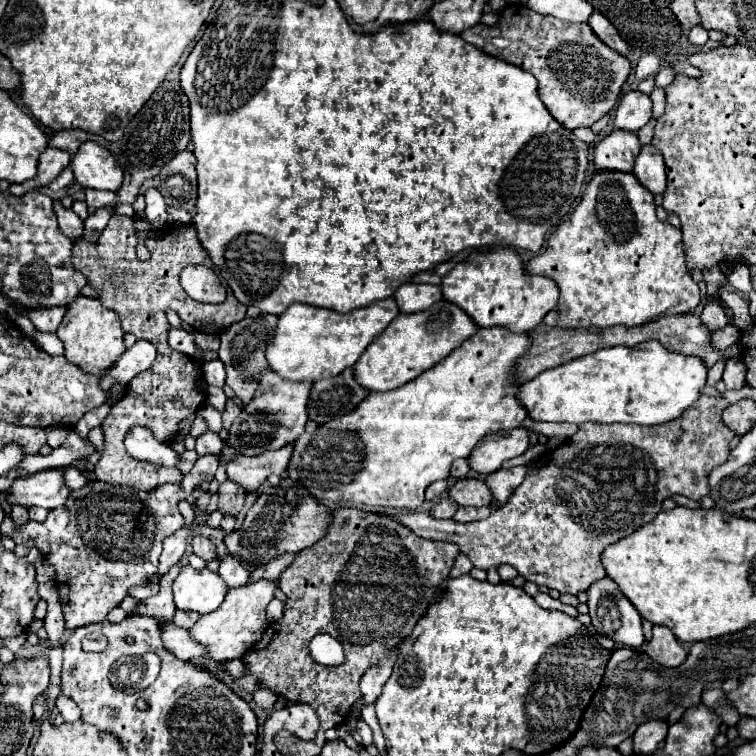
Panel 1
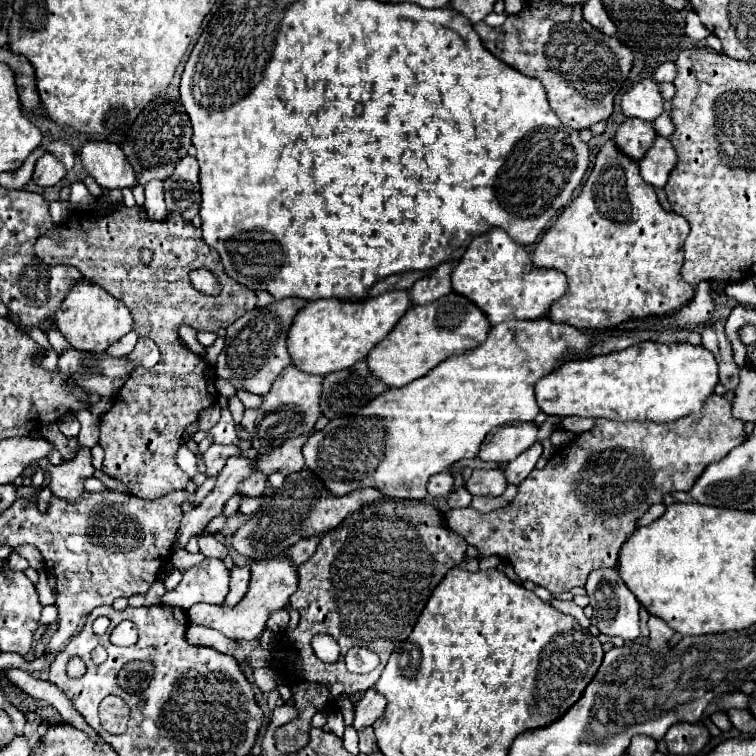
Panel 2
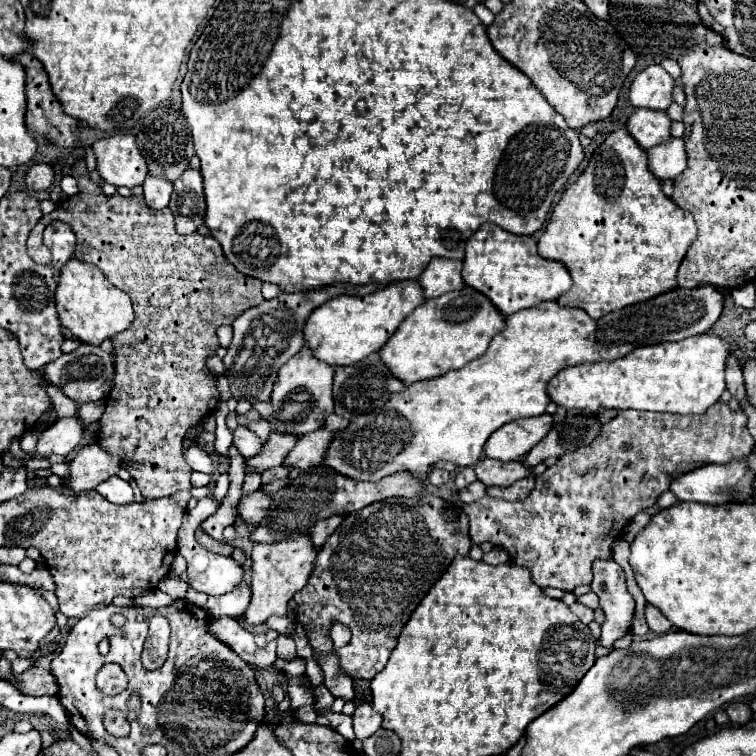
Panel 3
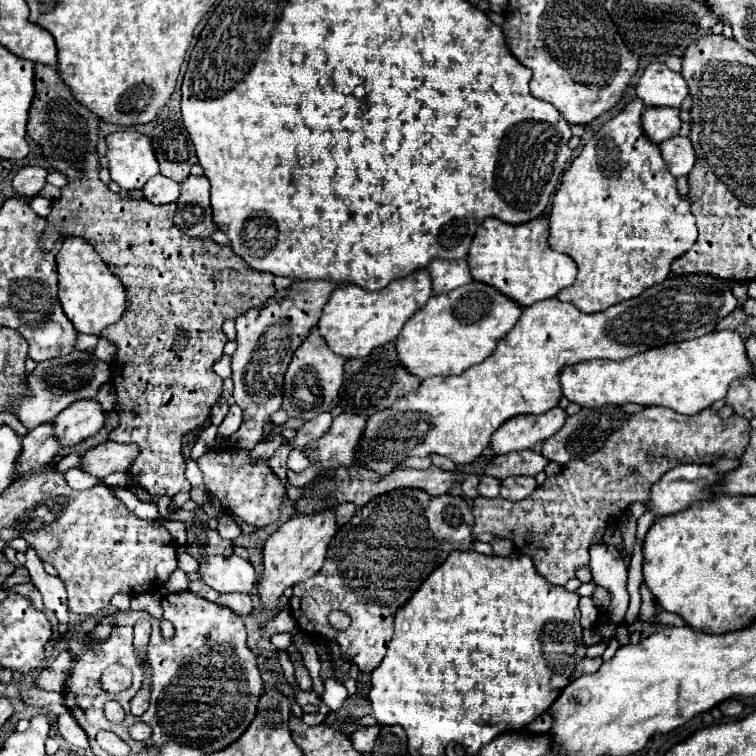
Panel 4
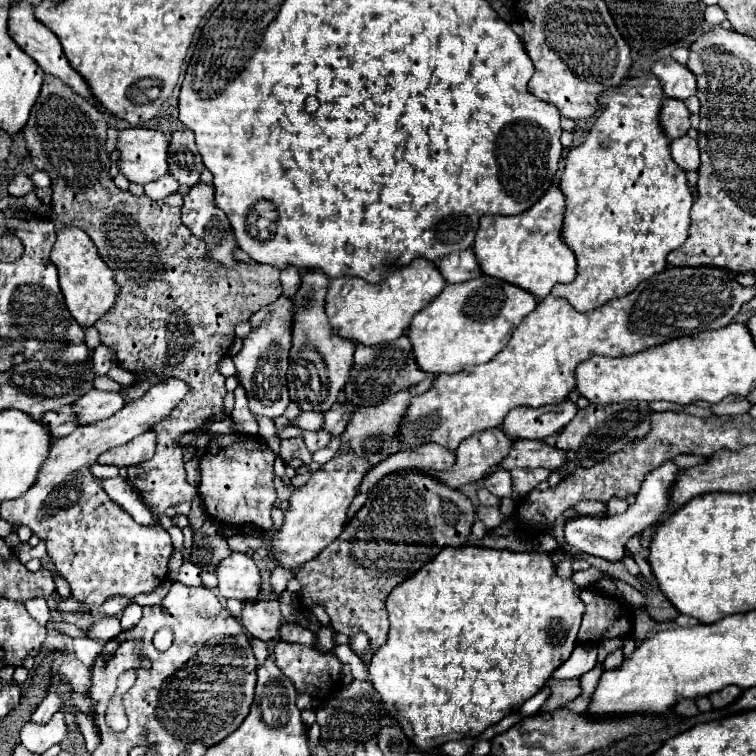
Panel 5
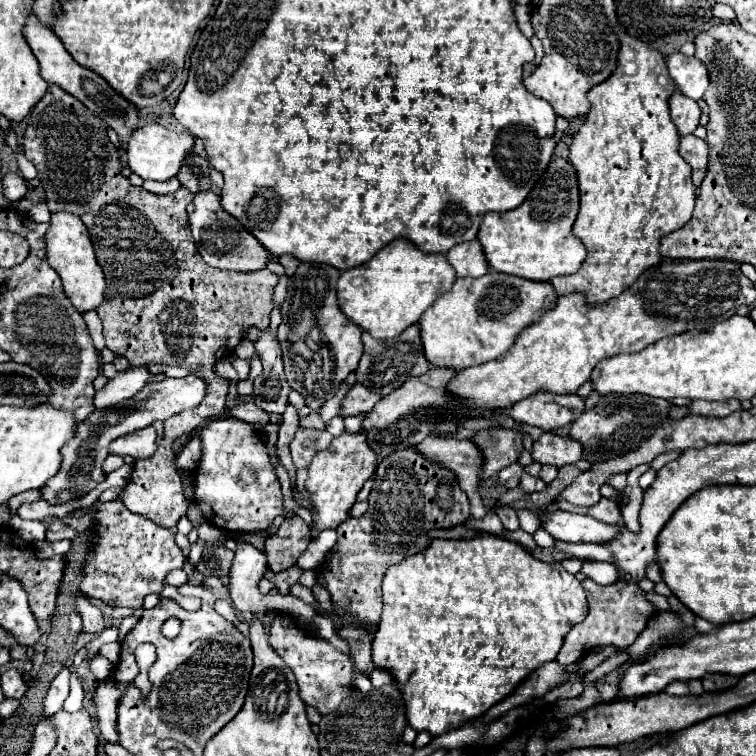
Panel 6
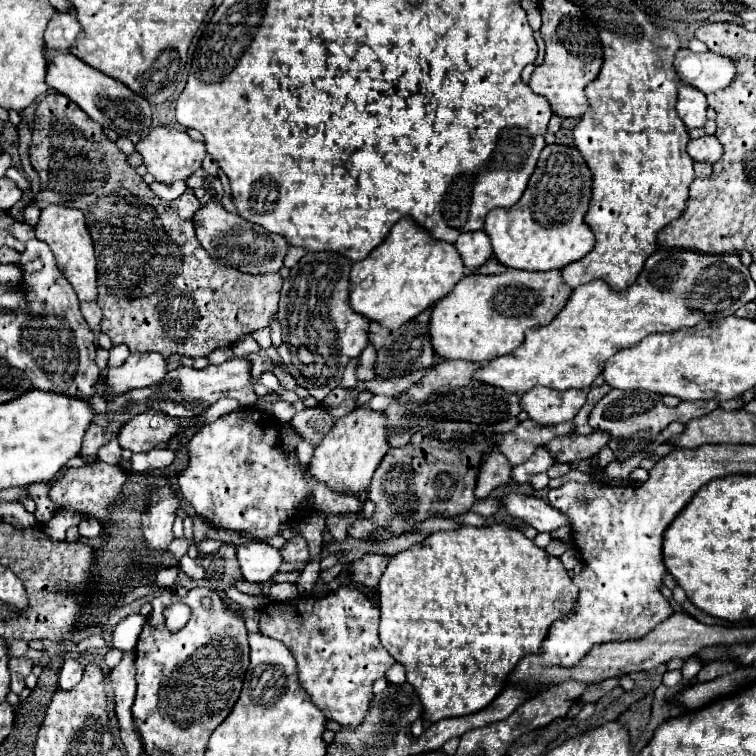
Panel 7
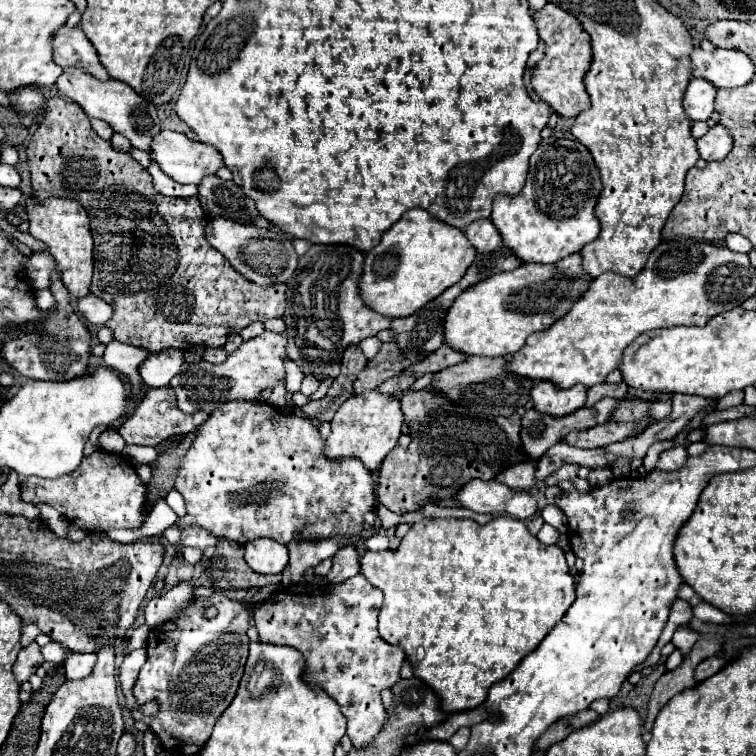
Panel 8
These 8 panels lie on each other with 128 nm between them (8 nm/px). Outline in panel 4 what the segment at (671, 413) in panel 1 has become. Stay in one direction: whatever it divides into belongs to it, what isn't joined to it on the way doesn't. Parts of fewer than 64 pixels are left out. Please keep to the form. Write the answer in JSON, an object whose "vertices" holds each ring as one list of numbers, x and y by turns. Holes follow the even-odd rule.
{"vertices":[[714,330,706,336,674,342,666,346,658,346,652,350,646,350,642,354,636,354,628,360,612,362,612,360,584,360,580,364,574,364,572,368,564,368,560,376,562,392,570,402,576,402,580,406,598,408,606,404,642,404,642,406,666,406,680,414,696,414,716,400,722,400,726,396,728,386,734,380,744,380,748,376,754,376,754,366,746,356,744,340,734,330]]}

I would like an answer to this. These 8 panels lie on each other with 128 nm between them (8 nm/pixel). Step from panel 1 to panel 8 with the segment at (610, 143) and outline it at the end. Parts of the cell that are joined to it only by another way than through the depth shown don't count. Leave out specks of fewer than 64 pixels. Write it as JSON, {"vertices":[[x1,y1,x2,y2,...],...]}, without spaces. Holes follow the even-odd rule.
{"vertices":[[692,78,684,96,684,110,692,120,708,120,714,112,716,86,706,78]]}

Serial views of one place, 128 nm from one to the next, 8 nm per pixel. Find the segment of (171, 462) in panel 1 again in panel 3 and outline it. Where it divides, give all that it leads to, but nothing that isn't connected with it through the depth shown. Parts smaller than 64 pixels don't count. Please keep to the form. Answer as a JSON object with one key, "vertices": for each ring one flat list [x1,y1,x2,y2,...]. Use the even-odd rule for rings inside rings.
{"vertices":[[190,446,190,448,184,452,184,456,186,456,186,462,188,462,188,466,190,466,192,470,208,472,208,474,214,472,214,460,212,460,212,456,210,456,206,450,202,450,200,446]]}

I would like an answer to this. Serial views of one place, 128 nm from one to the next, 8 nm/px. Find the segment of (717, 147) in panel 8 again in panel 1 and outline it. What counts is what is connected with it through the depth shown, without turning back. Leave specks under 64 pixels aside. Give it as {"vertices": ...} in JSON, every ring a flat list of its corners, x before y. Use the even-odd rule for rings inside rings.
{"vertices":[[642,146,632,172,652,194,662,194,666,190,666,164,656,146]]}

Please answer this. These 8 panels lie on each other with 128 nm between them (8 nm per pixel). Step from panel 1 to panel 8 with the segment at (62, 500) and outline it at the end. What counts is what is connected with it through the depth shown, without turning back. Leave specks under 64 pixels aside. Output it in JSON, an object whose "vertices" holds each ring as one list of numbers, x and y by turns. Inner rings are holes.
{"vertices":[[148,390,142,398,142,402,136,406,134,414,118,428,118,434,126,440,126,444,140,444,140,446,156,446,162,440,174,436,174,434,188,434,192,430,196,430,202,422,206,420,206,416,202,416,200,412,196,414,186,414,178,408,176,402,168,402,162,400,158,404,154,404,154,390]]}

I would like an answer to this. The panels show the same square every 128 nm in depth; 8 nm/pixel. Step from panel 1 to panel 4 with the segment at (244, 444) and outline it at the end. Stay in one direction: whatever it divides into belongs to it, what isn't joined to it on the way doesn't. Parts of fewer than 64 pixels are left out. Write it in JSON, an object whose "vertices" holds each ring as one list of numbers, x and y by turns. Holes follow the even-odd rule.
{"vertices":[[312,328,300,348,294,352,292,362,284,376,284,404,282,408,290,414,290,418,312,420,320,412,328,412,338,404,338,392,344,380,344,364,346,358,338,356,330,350,326,340,320,336,318,328]]}

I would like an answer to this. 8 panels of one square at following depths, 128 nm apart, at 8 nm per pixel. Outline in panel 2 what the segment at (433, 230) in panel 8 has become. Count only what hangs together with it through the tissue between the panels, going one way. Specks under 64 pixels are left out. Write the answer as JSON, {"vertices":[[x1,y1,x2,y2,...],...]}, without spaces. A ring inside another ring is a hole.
{"vertices":[[408,290,384,292,376,298,366,298,360,302,322,298,308,302,298,314,288,332,288,352,292,364,308,374,326,376,336,370,346,370,358,360,364,360,368,352,382,342,396,322,412,308]]}

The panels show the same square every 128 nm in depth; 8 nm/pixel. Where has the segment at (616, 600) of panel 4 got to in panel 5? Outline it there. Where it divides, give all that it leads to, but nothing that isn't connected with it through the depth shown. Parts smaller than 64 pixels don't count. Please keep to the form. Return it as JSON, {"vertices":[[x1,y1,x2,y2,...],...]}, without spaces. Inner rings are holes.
{"vertices":[[670,462,660,464,658,468,654,468,652,472,646,474,640,494,636,496,636,502,632,506,628,506,628,510,624,514,616,514,616,516,606,516,606,518,596,518,596,516,576,516,564,522,564,540,570,548,576,548,584,554,592,554,592,556,600,556,606,560,620,560,624,558,624,546,626,542,636,534,642,532,648,524,656,524,662,520,662,514,668,508,668,488,672,486,672,480,676,476,678,468]]}

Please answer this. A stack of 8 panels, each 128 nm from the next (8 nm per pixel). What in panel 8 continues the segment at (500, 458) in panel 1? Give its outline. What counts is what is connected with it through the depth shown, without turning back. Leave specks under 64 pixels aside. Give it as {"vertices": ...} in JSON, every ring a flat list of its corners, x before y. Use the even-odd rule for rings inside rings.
{"vertices":[[542,380,532,388,530,396,536,410,548,412,552,416,566,416,586,404,586,390,588,388,584,384,576,384,564,390,550,380]]}

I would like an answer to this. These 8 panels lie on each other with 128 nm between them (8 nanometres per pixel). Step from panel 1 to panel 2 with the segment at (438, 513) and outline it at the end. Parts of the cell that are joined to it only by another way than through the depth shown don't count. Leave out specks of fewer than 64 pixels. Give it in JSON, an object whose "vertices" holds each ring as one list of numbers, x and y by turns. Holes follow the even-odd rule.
{"vertices":[[464,486,456,488,456,490,450,494,450,498,448,498,450,508,462,508,462,506,468,506,470,502,472,502,472,494,470,494]]}

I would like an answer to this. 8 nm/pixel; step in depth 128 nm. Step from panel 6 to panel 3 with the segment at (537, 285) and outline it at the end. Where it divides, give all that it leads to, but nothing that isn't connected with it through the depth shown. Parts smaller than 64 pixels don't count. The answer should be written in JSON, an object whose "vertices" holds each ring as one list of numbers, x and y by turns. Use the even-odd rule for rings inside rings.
{"vertices":[[466,286,448,292,440,298,430,298,420,304,394,332,394,336,380,350,382,360,400,376,404,384,414,384,428,378,438,378,450,370,460,370,468,362,480,358,490,340,506,326,506,318,482,292]]}

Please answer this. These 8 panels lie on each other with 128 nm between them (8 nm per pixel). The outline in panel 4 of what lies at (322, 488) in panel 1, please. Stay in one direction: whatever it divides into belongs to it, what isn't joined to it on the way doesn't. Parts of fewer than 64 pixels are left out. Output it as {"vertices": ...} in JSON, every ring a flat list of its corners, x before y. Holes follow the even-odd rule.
{"vertices":[[710,274,668,276,664,282,646,288,640,296,614,304,596,314,584,314,574,304,560,302,558,298,548,298,540,304,532,304,532,308,526,308,522,312,516,326,506,334,506,338,498,342,494,354,488,356,488,360,468,368,460,376,432,376,428,380,422,380,416,394,412,392,412,396,396,400,392,408,370,416,360,444,358,462,380,474,388,474,398,462,410,456,426,458,430,454,444,454,456,464,470,464,484,452,484,444,490,442,490,436,508,418,518,414,542,414,552,406,558,406,562,398,560,374,566,366,590,358,626,360,656,346,704,336,716,330,716,324,732,314,738,306,740,300,734,296,730,284]]}

